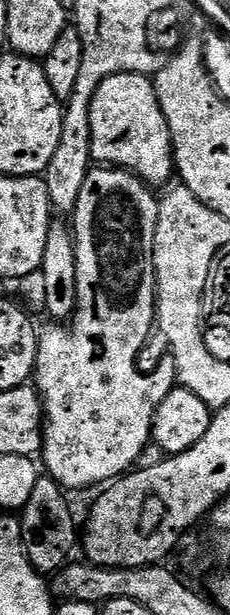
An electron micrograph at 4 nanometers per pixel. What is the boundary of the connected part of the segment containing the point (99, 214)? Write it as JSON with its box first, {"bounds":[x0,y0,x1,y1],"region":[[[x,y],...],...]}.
{"bounds":[35,166,178,490],"region":[[[93,166],[90,167],[87,174],[87,182],[83,182],[83,190],[79,190],[79,202],[71,214],[71,220],[73,220],[71,231],[77,246],[77,309],[73,311],[71,326],[53,322],[48,325],[50,328],[42,327],[40,329],[37,337],[37,367],[35,369],[35,387],[37,393],[41,395],[43,409],[43,431],[39,456],[43,461],[44,471],[66,490],[93,488],[96,484],[105,486],[126,475],[138,463],[136,460],[144,454],[145,447],[150,447],[153,438],[153,419],[155,410],[159,410],[159,402],[163,402],[163,398],[167,398],[167,394],[171,394],[171,390],[178,387],[175,358],[171,354],[165,354],[165,357],[158,362],[154,372],[145,373],[137,369],[137,355],[144,350],[149,335],[155,332],[155,321],[159,316],[159,311],[157,312],[157,268],[153,265],[153,235],[156,234],[157,228],[162,227],[162,211],[159,196],[153,192],[156,191],[150,185],[133,173],[126,172],[124,168]]]}

